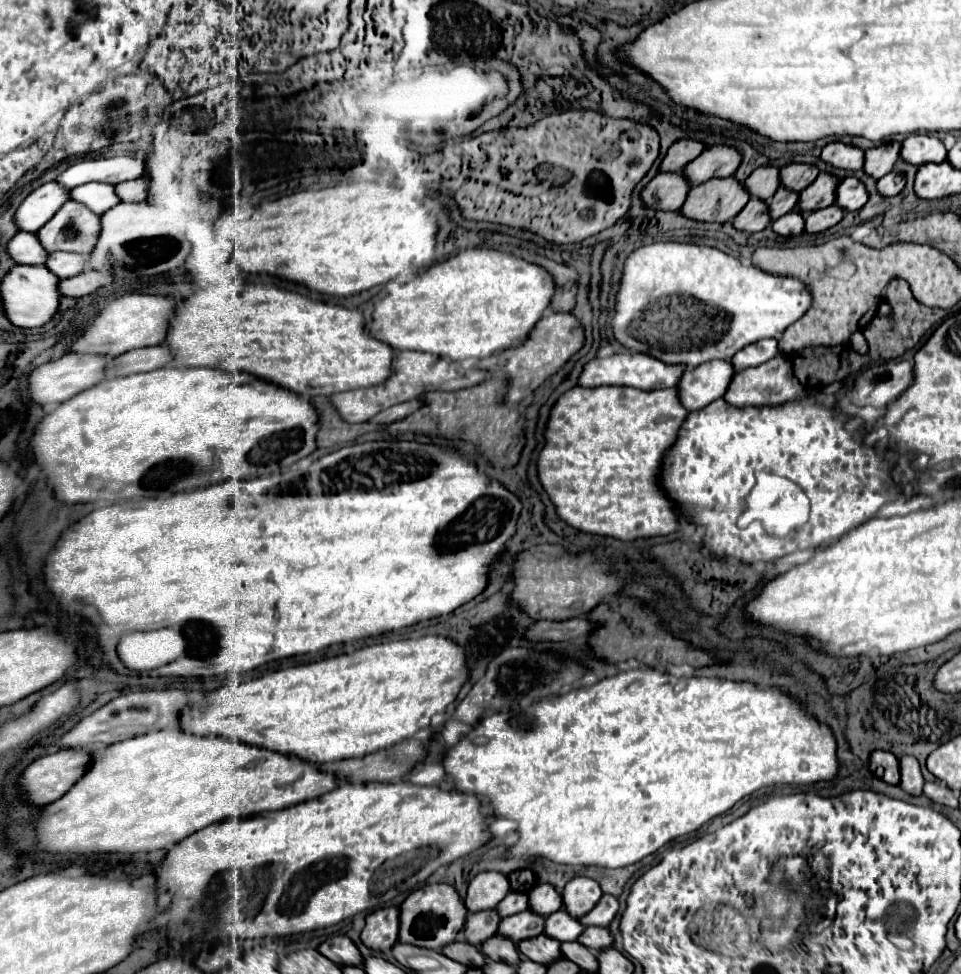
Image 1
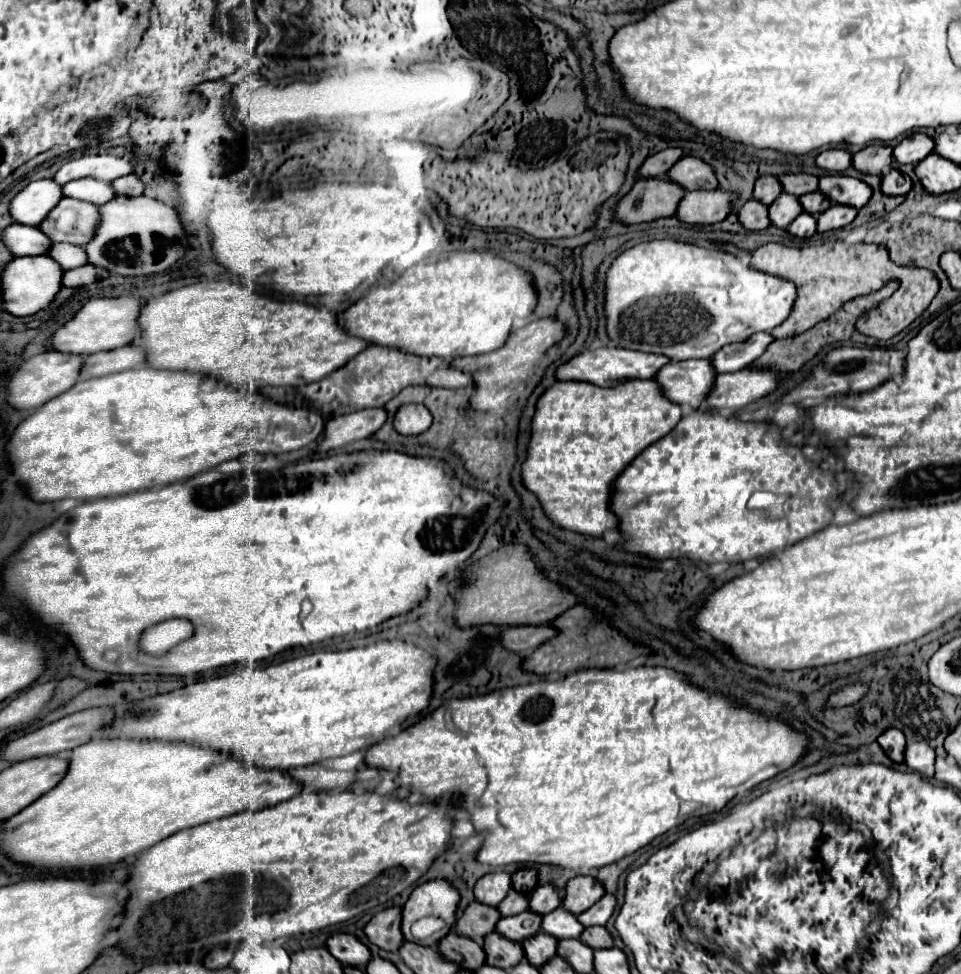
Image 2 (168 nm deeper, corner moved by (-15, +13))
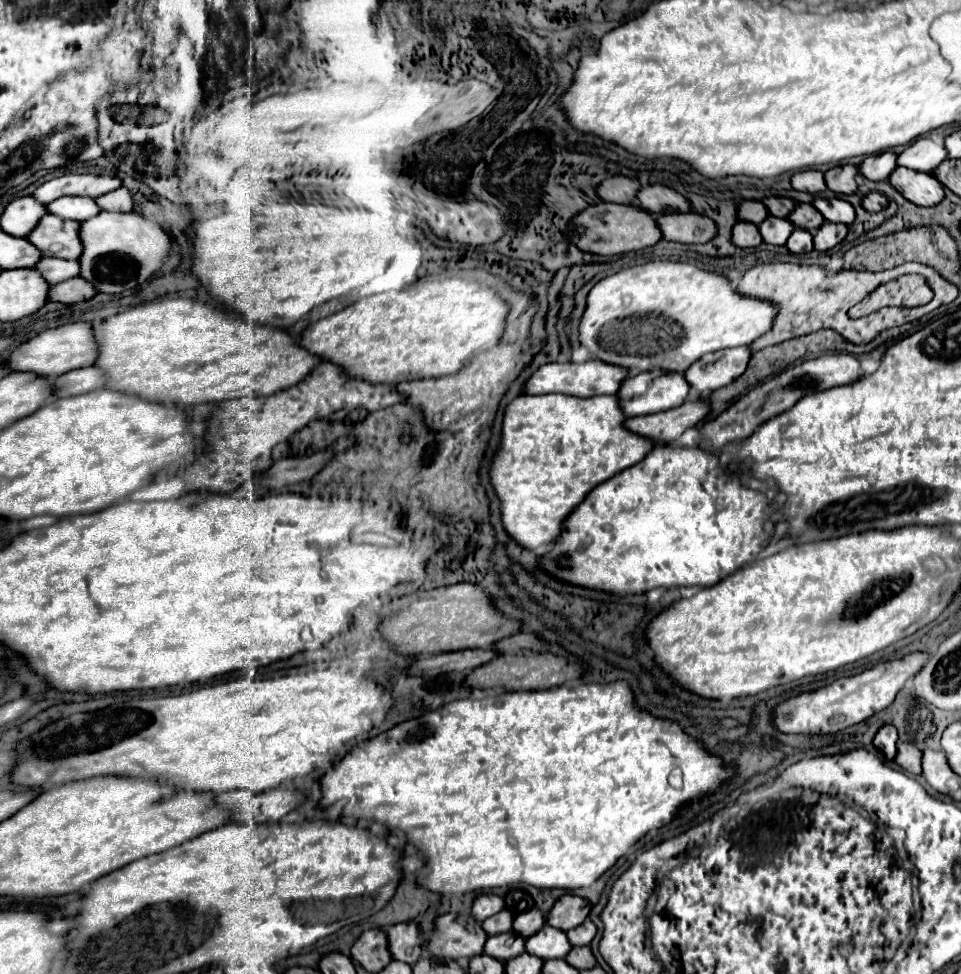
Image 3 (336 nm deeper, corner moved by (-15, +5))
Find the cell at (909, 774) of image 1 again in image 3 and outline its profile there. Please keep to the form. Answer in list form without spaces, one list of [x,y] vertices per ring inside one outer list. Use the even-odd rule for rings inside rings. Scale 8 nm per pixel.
[[[900,743],[894,761],[904,771],[908,771],[912,775],[920,775],[922,773],[922,769],[920,769],[920,757],[922,757],[922,753],[920,753],[920,749],[916,749],[916,745],[912,745],[912,743]]]

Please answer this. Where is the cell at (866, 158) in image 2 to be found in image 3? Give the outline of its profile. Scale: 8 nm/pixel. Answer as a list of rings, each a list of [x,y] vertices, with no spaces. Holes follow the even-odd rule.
[[[838,165],[838,167],[832,167],[824,173],[826,187],[834,193],[844,193],[844,195],[850,195],[856,191],[854,177],[856,177],[854,165]]]

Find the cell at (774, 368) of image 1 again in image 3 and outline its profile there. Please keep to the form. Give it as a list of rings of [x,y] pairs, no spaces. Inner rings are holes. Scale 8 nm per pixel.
[[[700,399],[686,401],[680,407],[642,415],[642,417],[630,417],[624,421],[624,427],[636,435],[642,435],[650,439],[656,445],[668,445],[670,441],[678,439],[688,427],[696,427],[708,413],[708,405]]]

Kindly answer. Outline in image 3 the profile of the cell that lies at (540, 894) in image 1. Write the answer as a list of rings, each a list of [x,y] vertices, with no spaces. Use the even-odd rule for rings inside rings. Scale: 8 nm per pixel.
[[[530,909],[526,913],[520,913],[514,919],[514,933],[522,935],[522,937],[532,937],[534,933],[538,933],[544,925],[544,917],[538,909]]]

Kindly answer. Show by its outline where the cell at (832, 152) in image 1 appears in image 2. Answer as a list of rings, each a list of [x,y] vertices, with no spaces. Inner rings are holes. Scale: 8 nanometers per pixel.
[[[828,149],[818,155],[816,163],[830,171],[844,171],[852,167],[852,153],[846,149]]]

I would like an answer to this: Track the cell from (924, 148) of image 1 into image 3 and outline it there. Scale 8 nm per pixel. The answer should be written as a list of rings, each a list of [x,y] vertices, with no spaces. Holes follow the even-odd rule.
[[[890,151],[870,155],[858,165],[858,173],[870,181],[884,181],[888,173],[892,173],[892,169],[896,167],[896,161],[892,161],[892,157],[896,157],[896,153]]]

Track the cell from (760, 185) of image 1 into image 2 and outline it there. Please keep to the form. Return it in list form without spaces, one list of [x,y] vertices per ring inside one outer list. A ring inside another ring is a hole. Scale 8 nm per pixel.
[[[760,175],[760,177],[756,179],[754,197],[756,197],[758,201],[764,201],[766,205],[770,205],[780,193],[782,193],[782,185],[780,185],[778,177],[774,177],[774,175]]]

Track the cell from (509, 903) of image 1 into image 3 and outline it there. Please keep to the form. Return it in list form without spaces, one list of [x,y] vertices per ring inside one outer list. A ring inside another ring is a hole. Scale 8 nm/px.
[[[502,909],[500,913],[488,917],[488,919],[482,923],[482,927],[484,927],[484,931],[486,931],[488,935],[498,935],[498,933],[510,931],[510,929],[512,929],[512,921],[514,921],[514,919],[512,919],[512,913],[506,911],[506,909]]]

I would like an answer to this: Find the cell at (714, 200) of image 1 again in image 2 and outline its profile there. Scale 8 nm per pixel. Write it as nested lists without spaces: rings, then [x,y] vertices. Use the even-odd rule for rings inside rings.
[[[724,189],[690,191],[684,195],[684,201],[680,201],[676,215],[678,219],[690,225],[718,223],[730,215],[736,199],[738,199],[736,193]]]

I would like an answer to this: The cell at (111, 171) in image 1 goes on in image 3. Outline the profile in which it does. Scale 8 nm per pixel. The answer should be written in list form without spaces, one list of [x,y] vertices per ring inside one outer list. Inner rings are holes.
[[[66,173],[62,177],[50,179],[46,183],[42,183],[32,197],[36,197],[36,201],[40,201],[42,205],[52,203],[58,197],[64,195],[78,195],[78,197],[100,197],[104,193],[110,193],[114,189],[118,189],[122,185],[122,181],[118,177],[112,175],[78,175],[78,173]]]

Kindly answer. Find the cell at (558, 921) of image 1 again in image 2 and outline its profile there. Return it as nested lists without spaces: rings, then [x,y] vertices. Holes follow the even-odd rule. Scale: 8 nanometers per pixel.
[[[558,907],[552,913],[544,915],[542,931],[554,935],[556,939],[570,939],[570,937],[580,937],[584,925],[576,919],[576,915],[572,915],[564,907]]]

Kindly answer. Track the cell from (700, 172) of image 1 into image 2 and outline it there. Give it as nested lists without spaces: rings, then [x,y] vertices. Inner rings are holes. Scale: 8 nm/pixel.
[[[682,157],[670,171],[668,177],[678,185],[684,185],[686,191],[696,189],[716,189],[716,171],[710,163],[698,157]]]

